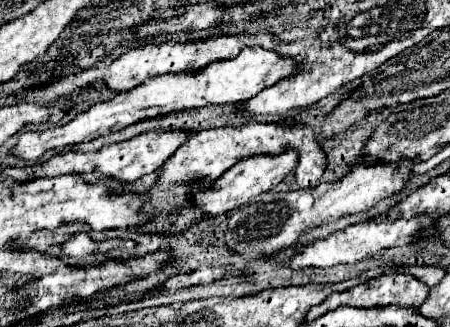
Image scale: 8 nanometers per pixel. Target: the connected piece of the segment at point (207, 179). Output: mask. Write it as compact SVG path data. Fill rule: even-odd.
M245 122L241 126L223 126L217 130L201 130L201 132L193 132L189 136L189 140L181 146L181 150L177 150L165 164L161 170L161 176L157 180L157 184L145 192L145 196L149 198L145 204L145 210L153 212L153 224L149 224L153 228L153 232L157 230L159 234L179 234L187 228L191 228L193 224L197 224L203 214L191 206L191 202L187 200L191 188L195 184L203 184L209 186L213 184L225 170L229 170L235 162L249 158L249 156L257 156L257 154L267 154L267 156L275 156L285 152L287 148L293 148L298 156L298 169L296 169L296 182L300 188L313 188L319 184L319 178L325 170L327 164L327 156L323 152L323 146L317 142L315 132L309 126L303 124L281 124L281 122ZM175 206L179 208L179 222L175 226L169 224L171 214L175 218Z

